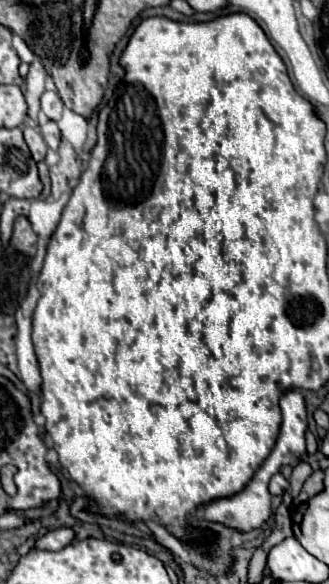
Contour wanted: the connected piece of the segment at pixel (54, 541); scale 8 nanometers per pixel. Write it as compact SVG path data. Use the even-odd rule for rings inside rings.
M58 528L52 532L46 532L42 538L36 540L36 548L40 550L62 550L74 540L74 532L70 528Z

